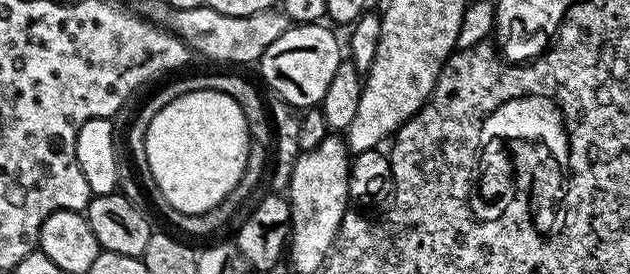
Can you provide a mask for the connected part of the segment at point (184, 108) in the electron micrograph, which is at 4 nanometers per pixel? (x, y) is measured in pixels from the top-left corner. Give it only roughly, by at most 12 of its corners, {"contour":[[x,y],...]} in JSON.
{"contour":[[187,92],[145,131],[160,199],[225,202],[254,143],[233,96]]}

